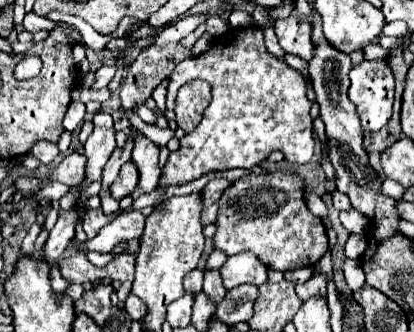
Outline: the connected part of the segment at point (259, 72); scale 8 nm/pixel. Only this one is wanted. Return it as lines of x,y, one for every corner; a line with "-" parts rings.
258,26
234,28
228,34
216,38
212,46
200,56
182,60
174,72
168,76
168,92
166,92
166,108
174,110
174,100
188,80
202,78
212,86
212,104
206,108
202,122
180,140
180,148
170,152
170,158
162,170
160,186
166,184
186,184
214,170
230,170
230,168
252,168
258,162
266,160
272,150
282,150
290,164
306,164
314,156
314,126
310,118
310,102
306,98
306,82
298,70
290,68
284,60
274,58
266,46
264,36

